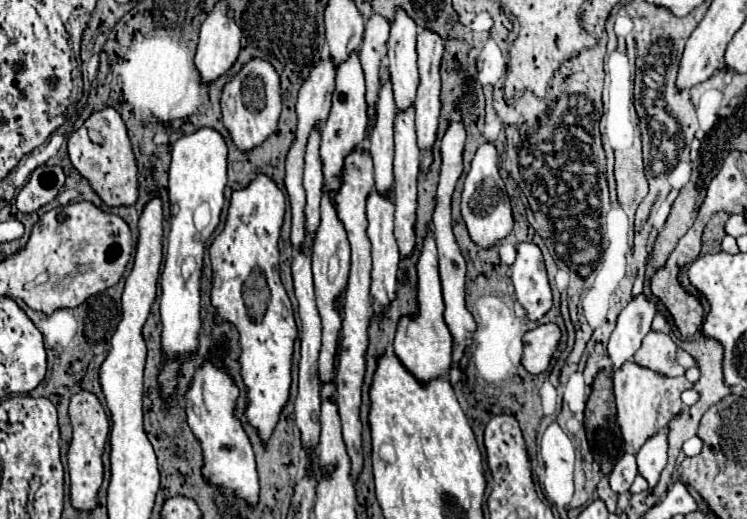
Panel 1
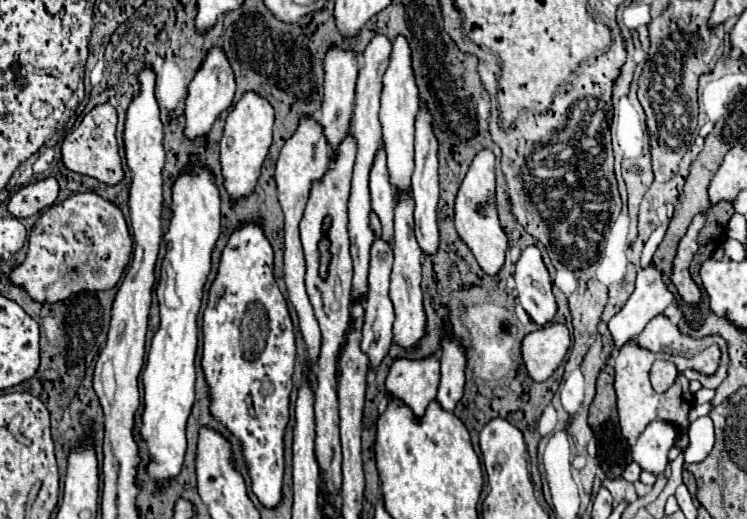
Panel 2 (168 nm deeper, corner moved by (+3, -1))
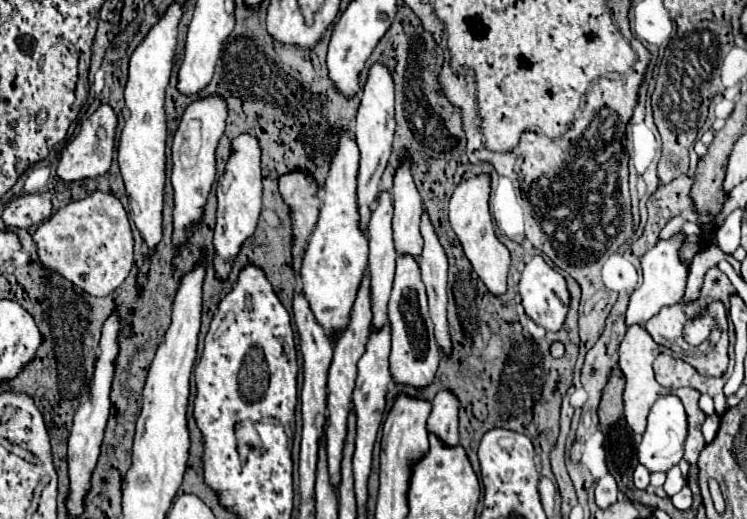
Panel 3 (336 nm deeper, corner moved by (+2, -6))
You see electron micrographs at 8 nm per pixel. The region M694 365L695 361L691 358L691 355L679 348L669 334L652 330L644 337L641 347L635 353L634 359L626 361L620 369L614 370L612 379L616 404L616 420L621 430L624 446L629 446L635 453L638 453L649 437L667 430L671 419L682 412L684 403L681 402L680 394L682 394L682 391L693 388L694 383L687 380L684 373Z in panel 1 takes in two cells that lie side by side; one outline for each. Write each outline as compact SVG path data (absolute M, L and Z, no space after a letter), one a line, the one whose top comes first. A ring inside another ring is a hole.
M653 330L644 337L632 360L641 367L670 378L683 376L695 365L691 355L679 348L669 334Z
M626 361L620 369L614 370L613 391L616 404L616 420L619 424L624 446L629 446L635 453L643 447L647 439L667 430L668 423L675 415L682 412L682 391L693 388L685 375L667 377L658 372L641 367L632 361Z

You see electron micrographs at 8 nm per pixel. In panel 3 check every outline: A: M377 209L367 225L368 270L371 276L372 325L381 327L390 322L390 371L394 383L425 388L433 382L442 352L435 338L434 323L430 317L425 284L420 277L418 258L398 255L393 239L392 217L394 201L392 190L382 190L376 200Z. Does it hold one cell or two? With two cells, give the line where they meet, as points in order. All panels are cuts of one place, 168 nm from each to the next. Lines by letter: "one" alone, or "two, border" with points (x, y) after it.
A: two, border (398, 255), (395, 259), (393, 282), (387, 301), (388, 319)

